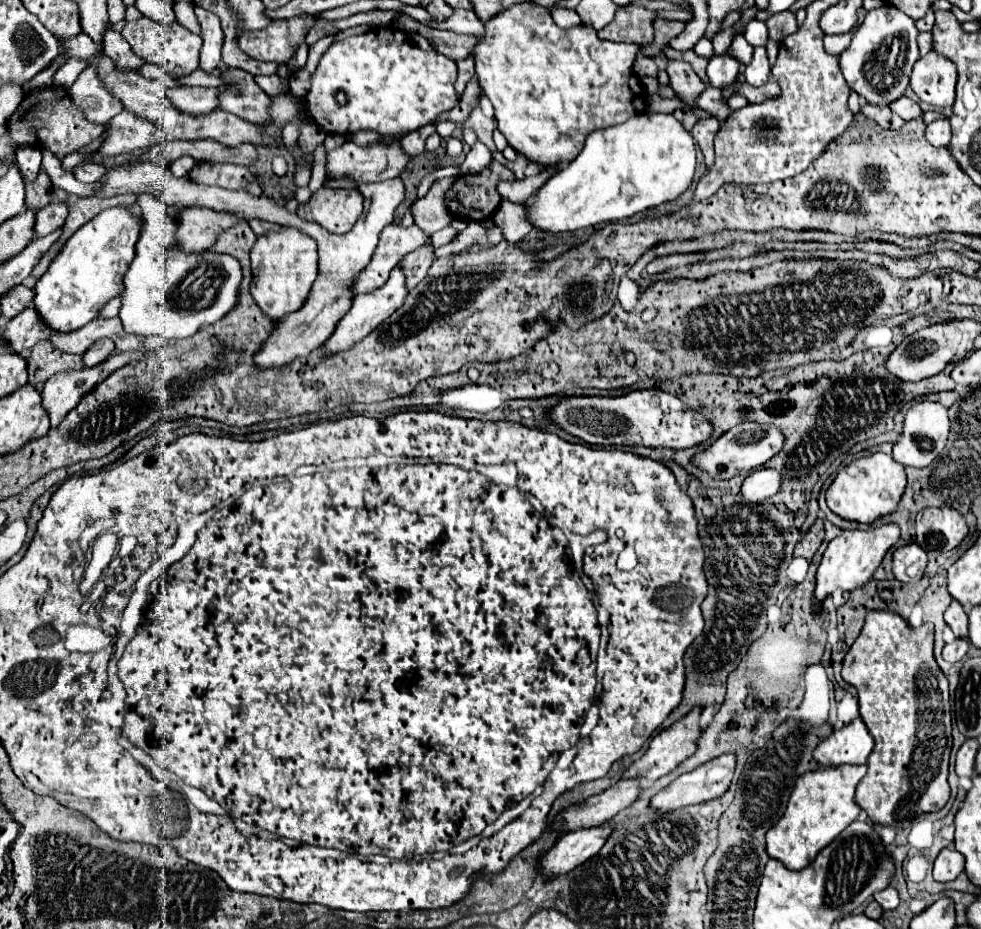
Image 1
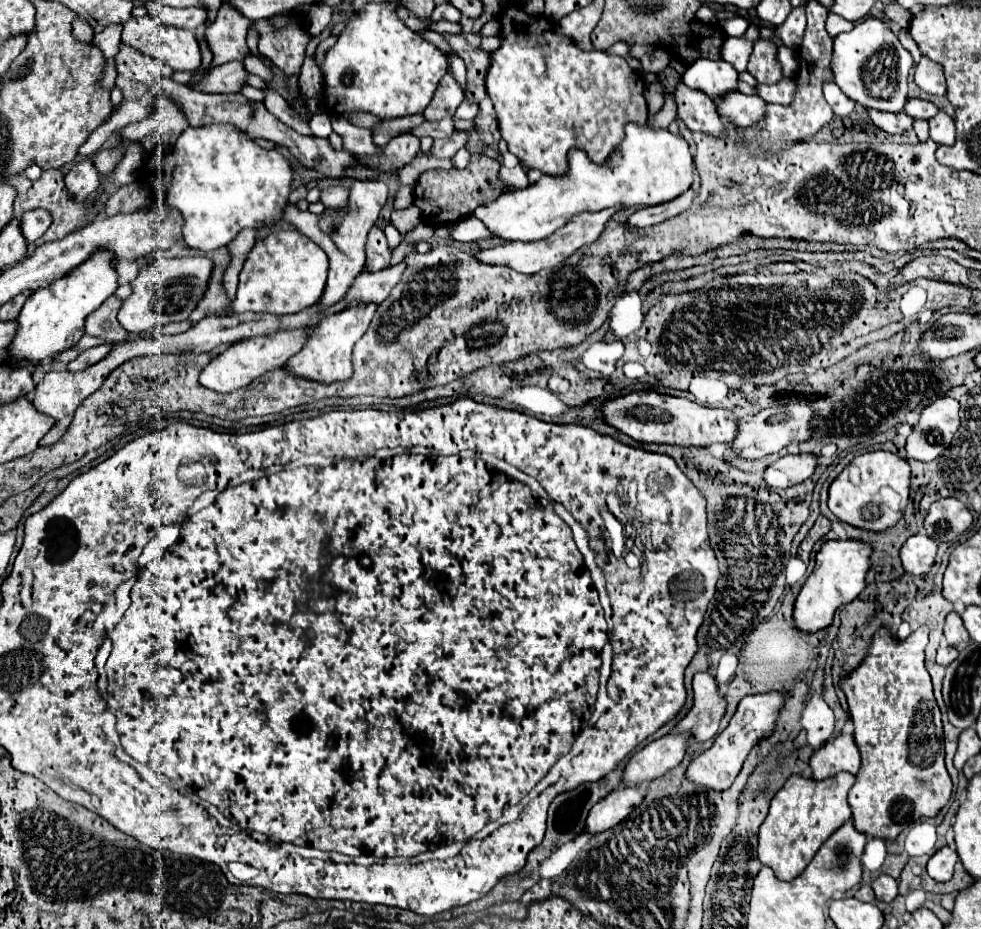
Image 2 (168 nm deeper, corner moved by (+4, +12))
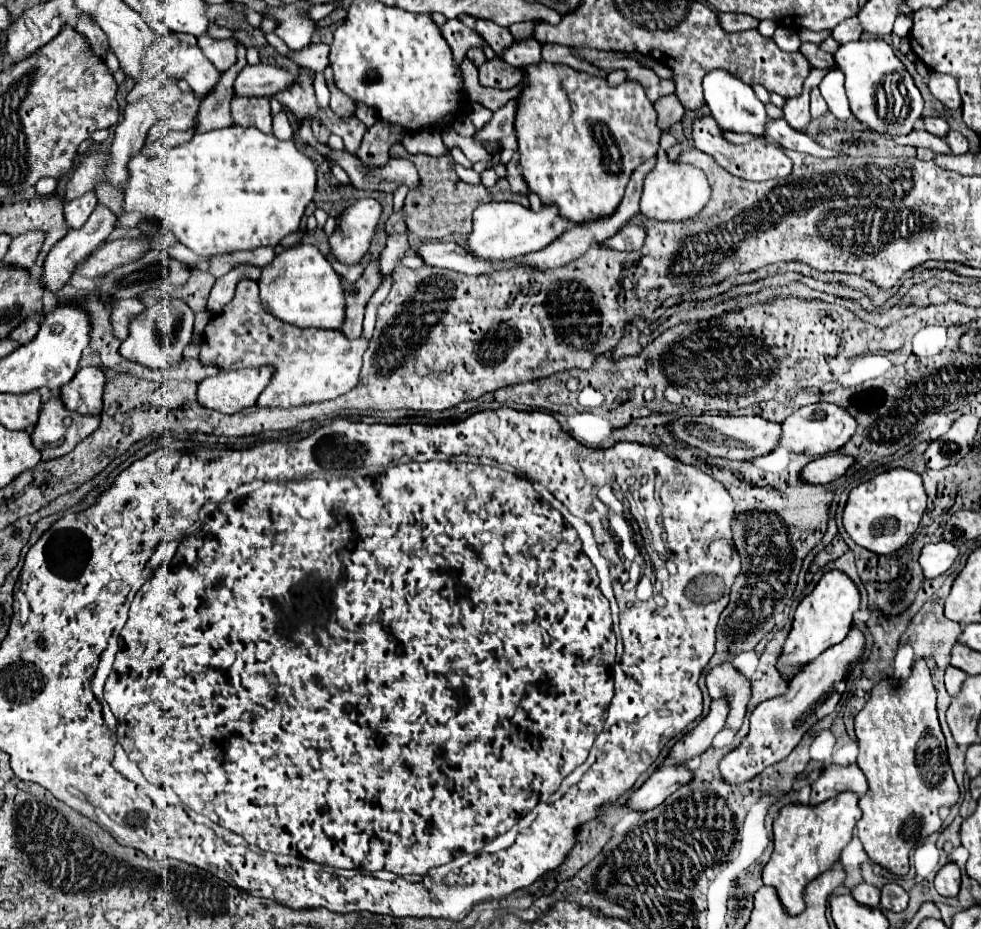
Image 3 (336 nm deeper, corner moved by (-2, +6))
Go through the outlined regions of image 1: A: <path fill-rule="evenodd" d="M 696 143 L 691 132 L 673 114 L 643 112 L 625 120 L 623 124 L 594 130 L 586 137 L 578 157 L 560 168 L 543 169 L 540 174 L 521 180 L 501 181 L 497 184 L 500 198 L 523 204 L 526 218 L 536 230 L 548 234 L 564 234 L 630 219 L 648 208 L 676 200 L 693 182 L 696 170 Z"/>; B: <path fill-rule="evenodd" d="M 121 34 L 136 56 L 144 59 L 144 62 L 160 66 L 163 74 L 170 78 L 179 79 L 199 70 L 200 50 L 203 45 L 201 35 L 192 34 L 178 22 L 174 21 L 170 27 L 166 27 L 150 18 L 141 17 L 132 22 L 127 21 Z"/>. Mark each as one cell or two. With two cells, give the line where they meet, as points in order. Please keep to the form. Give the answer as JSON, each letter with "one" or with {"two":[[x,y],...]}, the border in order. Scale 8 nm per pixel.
{"A":{"two":[[558,168],[540,187],[523,205]]},"B":"one"}

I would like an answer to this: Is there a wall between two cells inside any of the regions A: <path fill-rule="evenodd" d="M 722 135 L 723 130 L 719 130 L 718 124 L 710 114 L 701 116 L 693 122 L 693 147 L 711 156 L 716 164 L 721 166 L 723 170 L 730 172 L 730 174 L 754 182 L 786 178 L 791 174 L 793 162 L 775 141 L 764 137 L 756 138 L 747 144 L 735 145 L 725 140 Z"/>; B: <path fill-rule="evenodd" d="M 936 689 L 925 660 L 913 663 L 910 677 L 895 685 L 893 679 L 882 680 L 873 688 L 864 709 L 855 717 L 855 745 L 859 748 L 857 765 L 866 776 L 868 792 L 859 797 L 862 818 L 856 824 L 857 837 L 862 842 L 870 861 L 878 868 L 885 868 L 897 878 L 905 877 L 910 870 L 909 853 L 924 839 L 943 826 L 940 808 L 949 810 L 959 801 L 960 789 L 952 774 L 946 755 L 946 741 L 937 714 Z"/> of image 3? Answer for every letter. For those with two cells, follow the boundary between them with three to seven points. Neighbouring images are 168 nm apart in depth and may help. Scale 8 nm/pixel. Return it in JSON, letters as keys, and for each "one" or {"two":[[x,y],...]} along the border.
{"A":"one","B":"one"}

